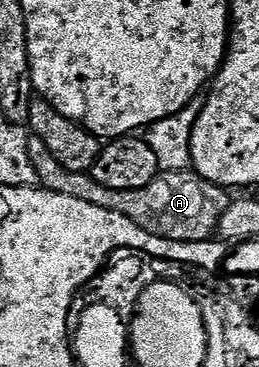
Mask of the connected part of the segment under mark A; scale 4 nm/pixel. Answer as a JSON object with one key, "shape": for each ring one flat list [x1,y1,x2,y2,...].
{"shape":[[37,136,29,137,29,153,31,166,35,166,40,187,55,194,67,194,67,198,91,202,91,206,99,206,108,212,123,214,123,218,131,218,131,222,147,230,147,234,155,234,159,238,175,242,210,239,217,231,219,218,223,218,231,202,230,193,220,184,207,182,192,170,161,172,150,184,139,190,111,190,107,186,99,186,99,182,95,182,92,175,63,170,63,166,55,162,51,150,47,150,47,146,43,146,43,142]]}

